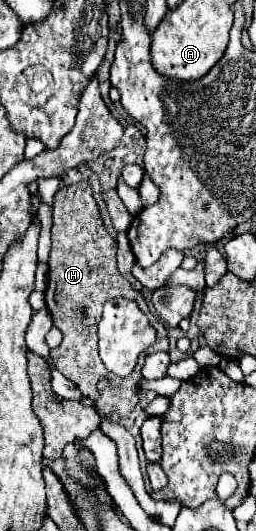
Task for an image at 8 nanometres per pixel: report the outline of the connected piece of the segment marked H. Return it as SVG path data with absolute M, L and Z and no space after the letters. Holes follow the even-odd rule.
M87 182L63 186L53 200L53 230L51 230L51 256L49 256L49 282L47 282L47 308L53 316L53 324L63 332L63 342L51 352L53 364L57 370L75 382L75 386L81 390L83 396L93 400L93 406L111 418L125 420L135 406L139 404L139 398L143 394L143 388L139 386L141 382L141 368L143 368L143 356L139 358L139 364L135 366L133 374L127 378L117 378L107 372L105 364L101 362L97 354L97 324L101 320L101 308L105 300L109 300L113 294L123 296L123 298L133 298L141 310L149 316L149 322L153 322L157 330L157 342L149 346L151 352L169 352L169 340L167 340L167 330L159 322L155 314L149 312L149 306L143 298L141 292L133 290L131 284L119 274L117 270L117 242L109 236L105 230L101 218L99 218L99 208L93 200L91 186ZM101 378L111 378L113 380L113 390L107 388L103 392L97 390L97 382Z

